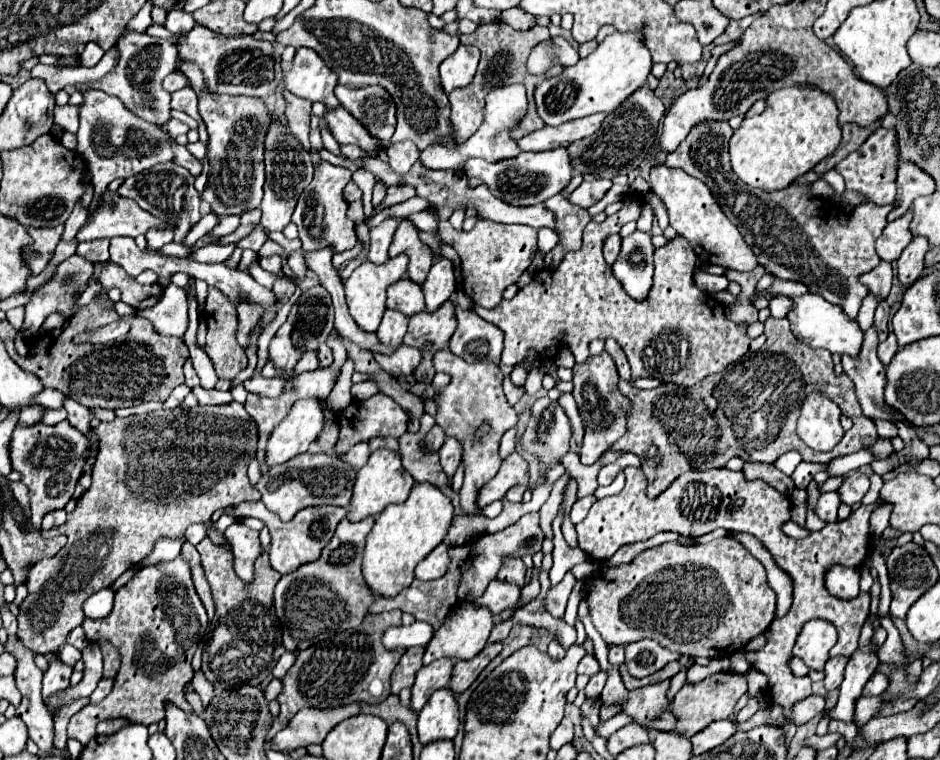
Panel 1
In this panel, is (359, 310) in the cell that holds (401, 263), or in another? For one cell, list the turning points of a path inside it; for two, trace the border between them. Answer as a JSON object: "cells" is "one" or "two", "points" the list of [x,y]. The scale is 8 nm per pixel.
{"cells":"one","points":[[378,284]]}

